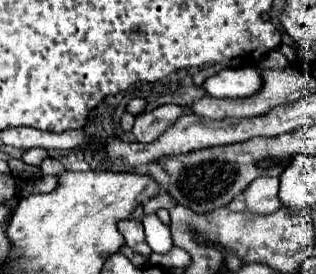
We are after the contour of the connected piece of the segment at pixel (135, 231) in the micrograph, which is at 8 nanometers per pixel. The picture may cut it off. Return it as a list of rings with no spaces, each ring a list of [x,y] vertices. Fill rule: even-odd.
[[[133,218],[123,220],[123,222],[119,222],[119,232],[125,236],[125,242],[127,242],[127,246],[133,252],[137,252],[141,256],[149,256],[151,254],[151,248],[145,242],[145,232],[143,232],[143,224],[141,222],[137,222]]]

